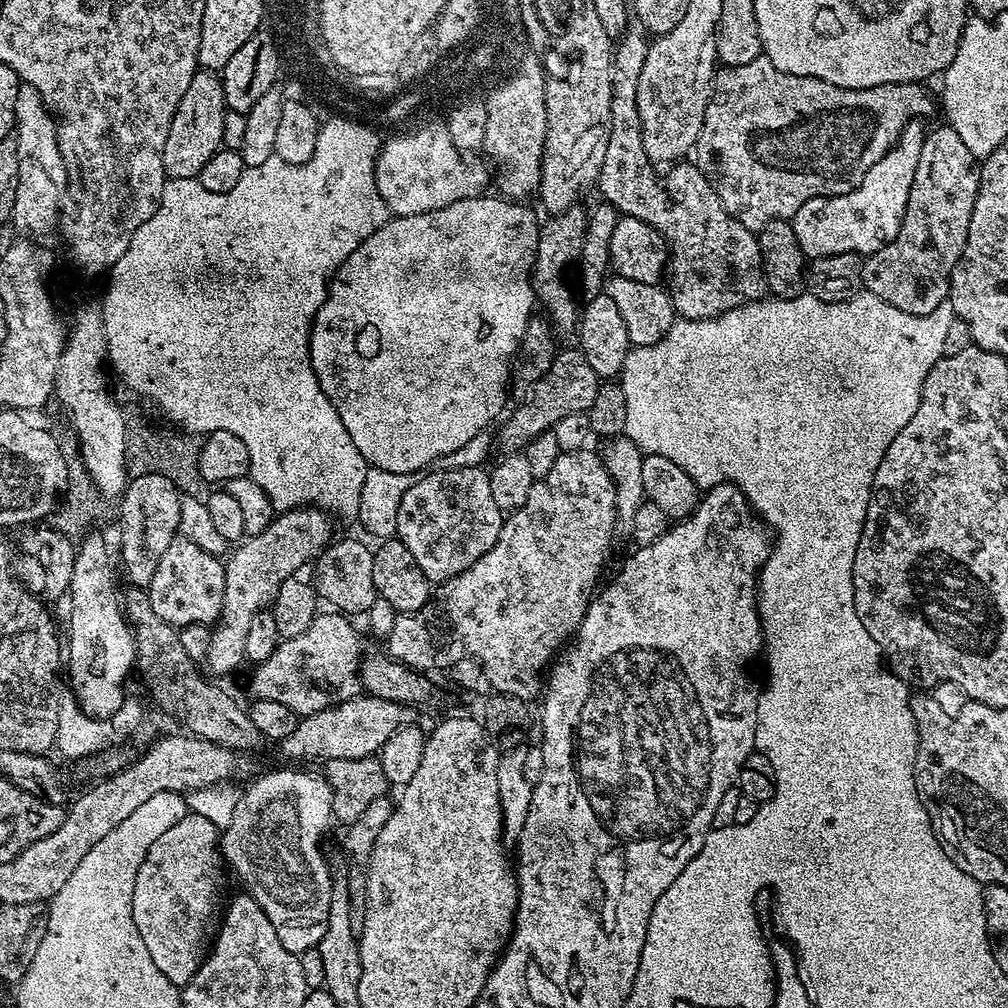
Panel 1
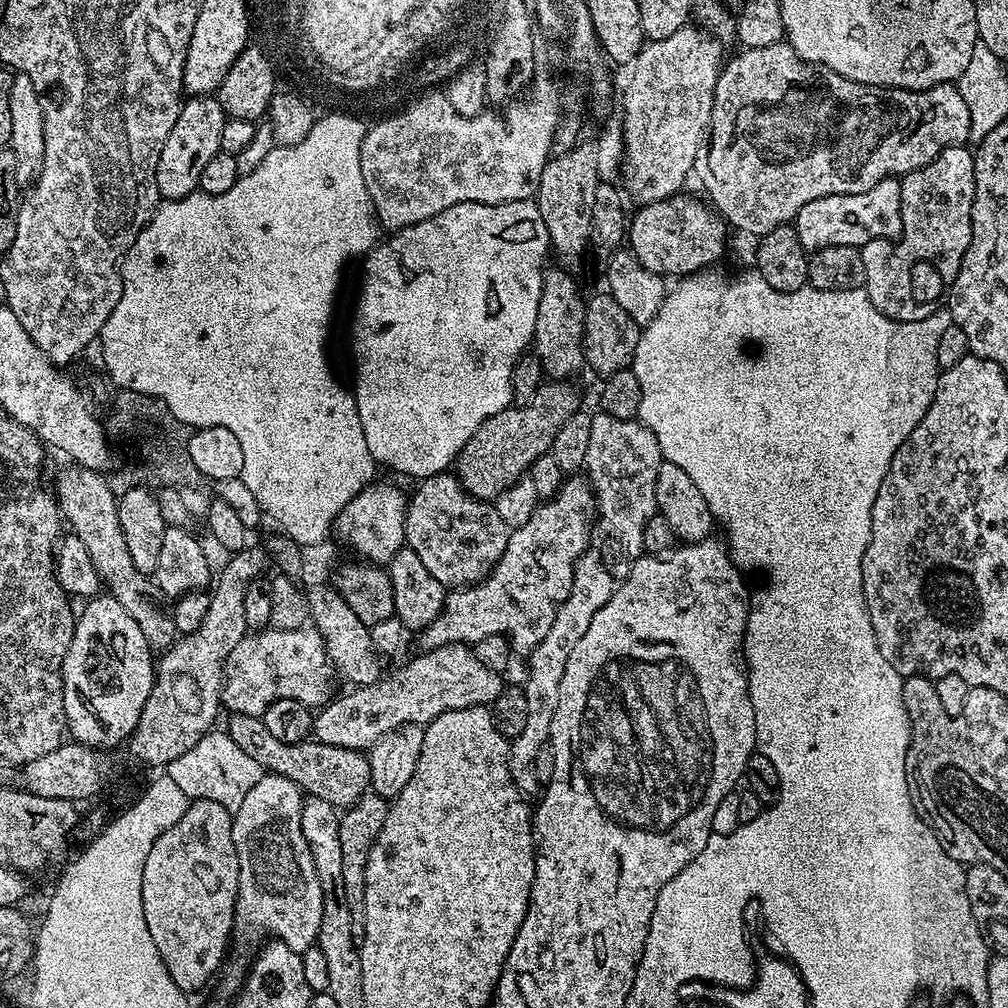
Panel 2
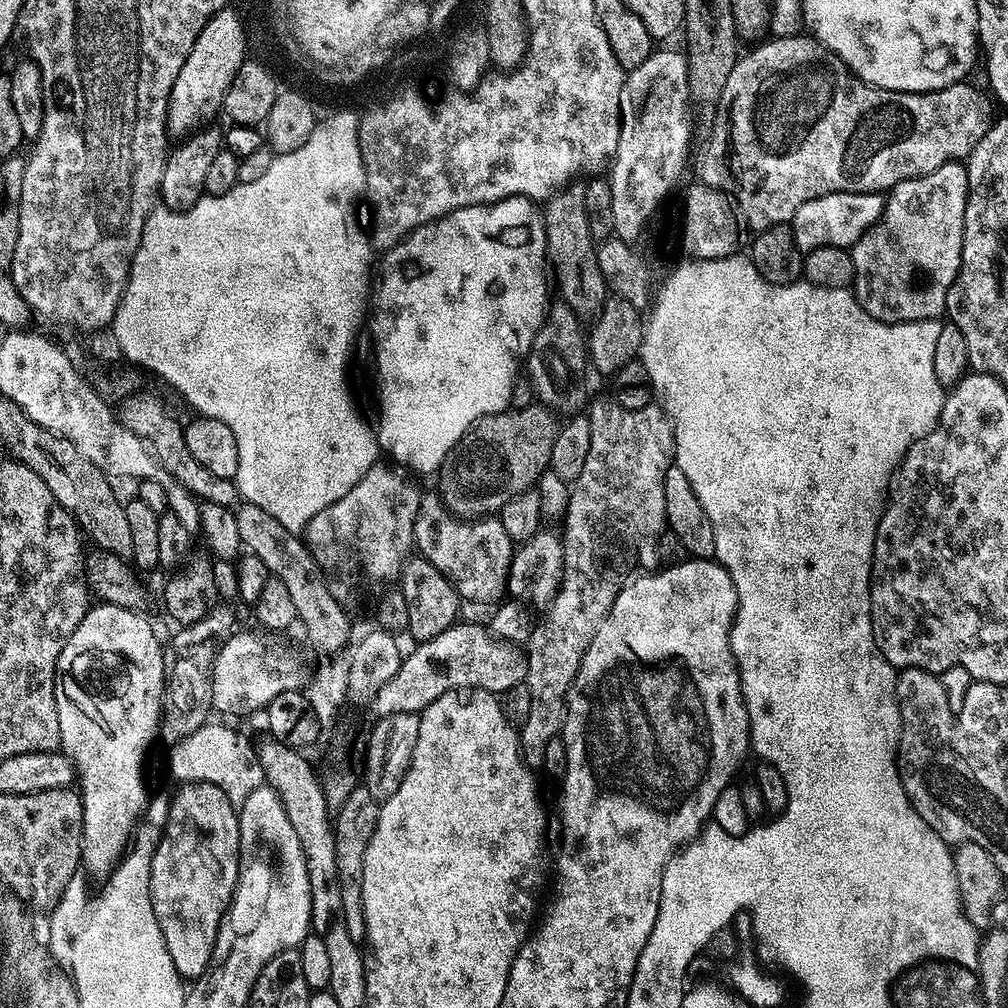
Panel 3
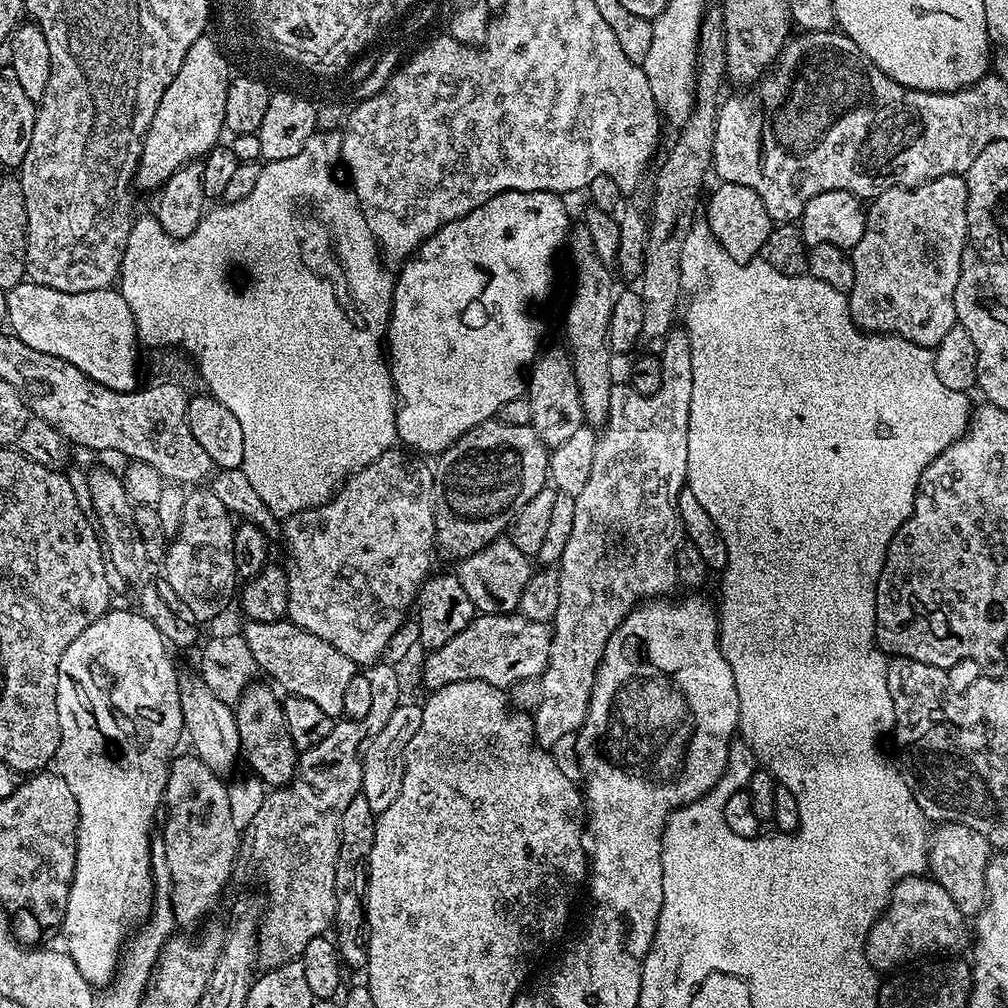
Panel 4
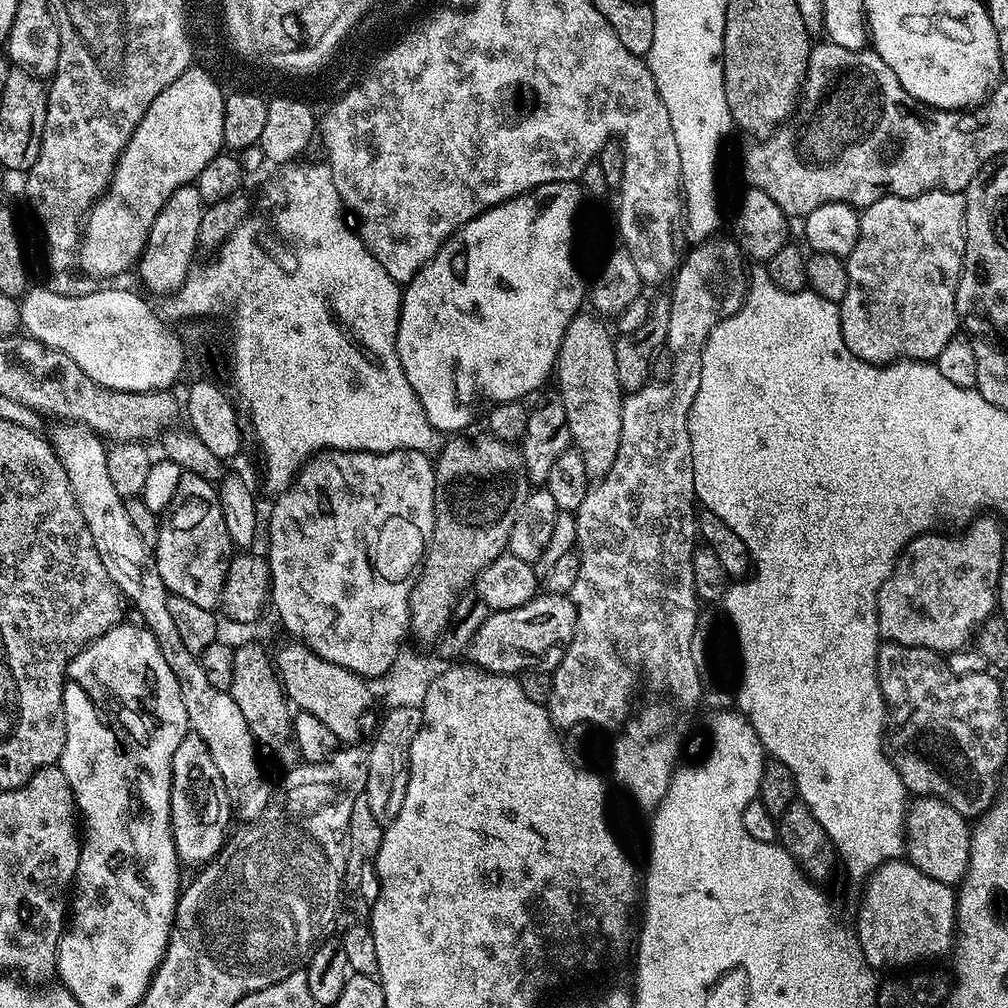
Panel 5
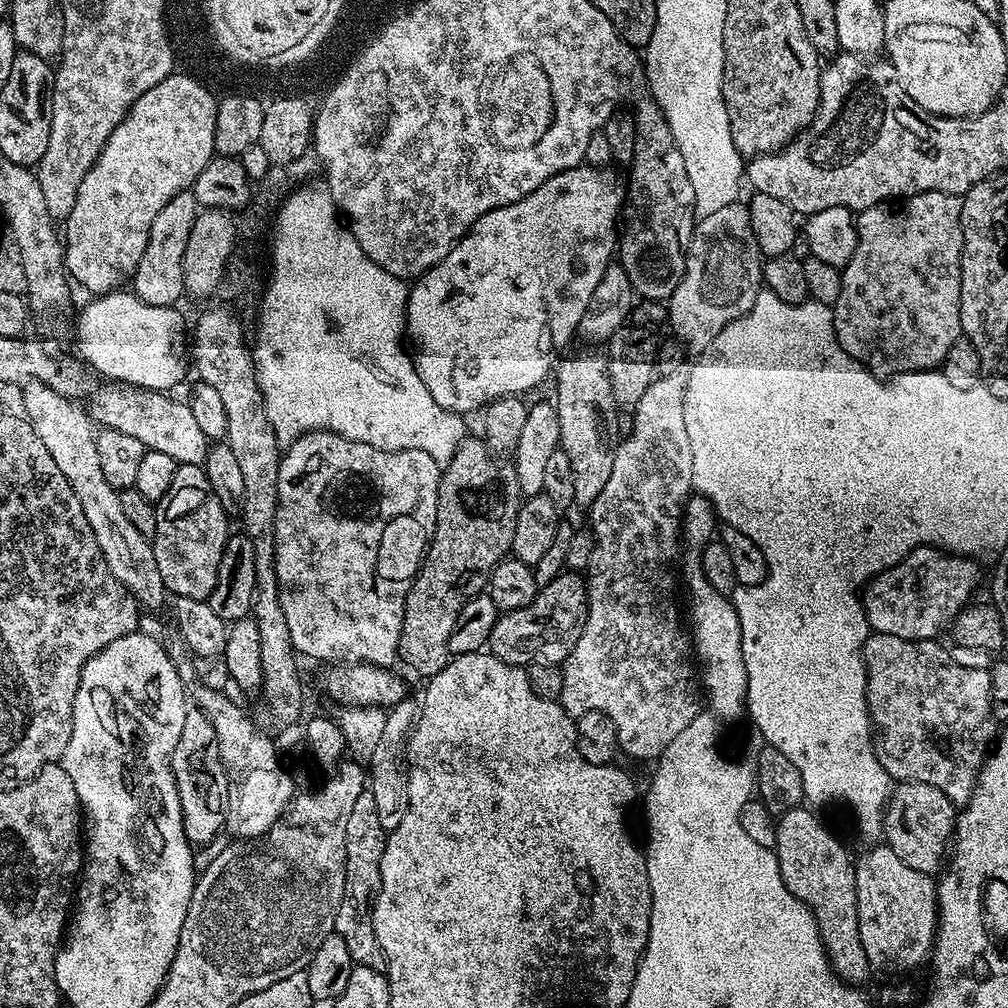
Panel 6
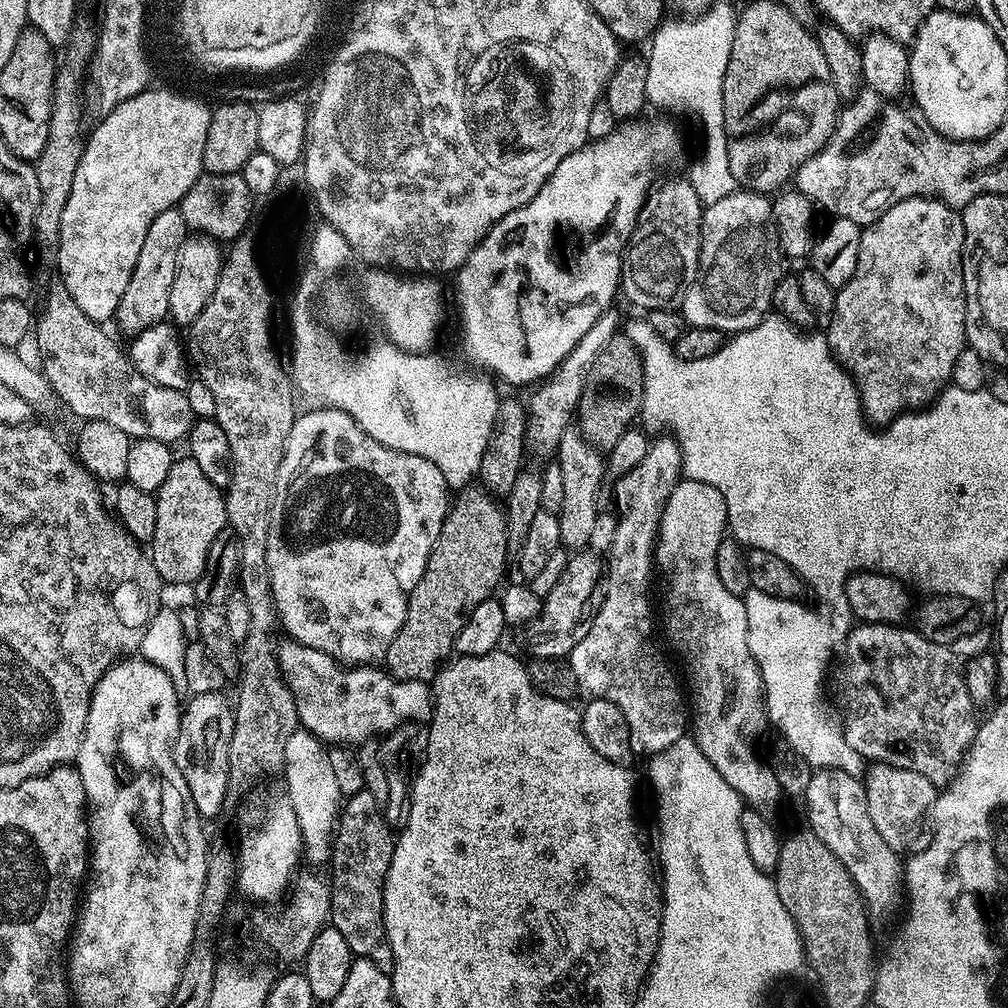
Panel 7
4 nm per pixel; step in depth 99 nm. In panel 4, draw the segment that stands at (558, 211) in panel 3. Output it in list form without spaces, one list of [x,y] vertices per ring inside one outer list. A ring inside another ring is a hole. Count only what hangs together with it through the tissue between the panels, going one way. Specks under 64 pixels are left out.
[[[586,226],[573,227],[566,237],[566,252],[572,263],[572,293],[568,296],[568,309],[564,312],[564,336],[568,356],[574,366],[574,378],[578,384],[584,423],[588,426],[603,426],[608,421],[610,390],[614,383],[612,359],[614,353],[608,347],[610,310],[614,299],[612,276],[609,265],[598,258],[594,238]]]

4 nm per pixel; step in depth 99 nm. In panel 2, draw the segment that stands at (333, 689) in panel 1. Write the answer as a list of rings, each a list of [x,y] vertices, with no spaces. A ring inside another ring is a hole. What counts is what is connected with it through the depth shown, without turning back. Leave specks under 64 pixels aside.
[[[271,626],[253,631],[230,650],[224,667],[224,685],[220,699],[232,714],[263,717],[275,700],[294,698],[313,710],[333,699],[334,665],[324,649],[324,639],[311,626],[294,630],[278,630]]]

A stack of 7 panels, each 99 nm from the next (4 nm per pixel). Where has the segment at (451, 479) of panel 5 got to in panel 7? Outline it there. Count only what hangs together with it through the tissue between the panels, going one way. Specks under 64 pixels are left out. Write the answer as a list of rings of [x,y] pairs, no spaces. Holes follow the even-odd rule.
[[[476,482],[455,493],[448,517],[426,562],[426,571],[408,595],[402,630],[390,642],[386,668],[399,680],[435,680],[436,673],[453,655],[458,630],[462,630],[470,610],[501,587],[510,549],[506,508],[496,500],[499,499],[488,488]]]

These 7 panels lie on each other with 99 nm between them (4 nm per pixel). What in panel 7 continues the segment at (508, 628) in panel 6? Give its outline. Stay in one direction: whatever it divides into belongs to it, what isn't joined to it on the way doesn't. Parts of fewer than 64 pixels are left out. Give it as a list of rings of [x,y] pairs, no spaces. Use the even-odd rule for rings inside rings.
[[[576,550],[569,555],[562,570],[562,578],[558,578],[554,590],[550,590],[550,594],[543,597],[540,615],[523,625],[524,648],[529,652],[529,657],[567,657],[574,650],[574,646],[578,646],[578,642],[586,638],[586,630],[590,630],[590,622],[596,617],[597,592],[602,584],[605,567],[605,561],[592,551]]]

